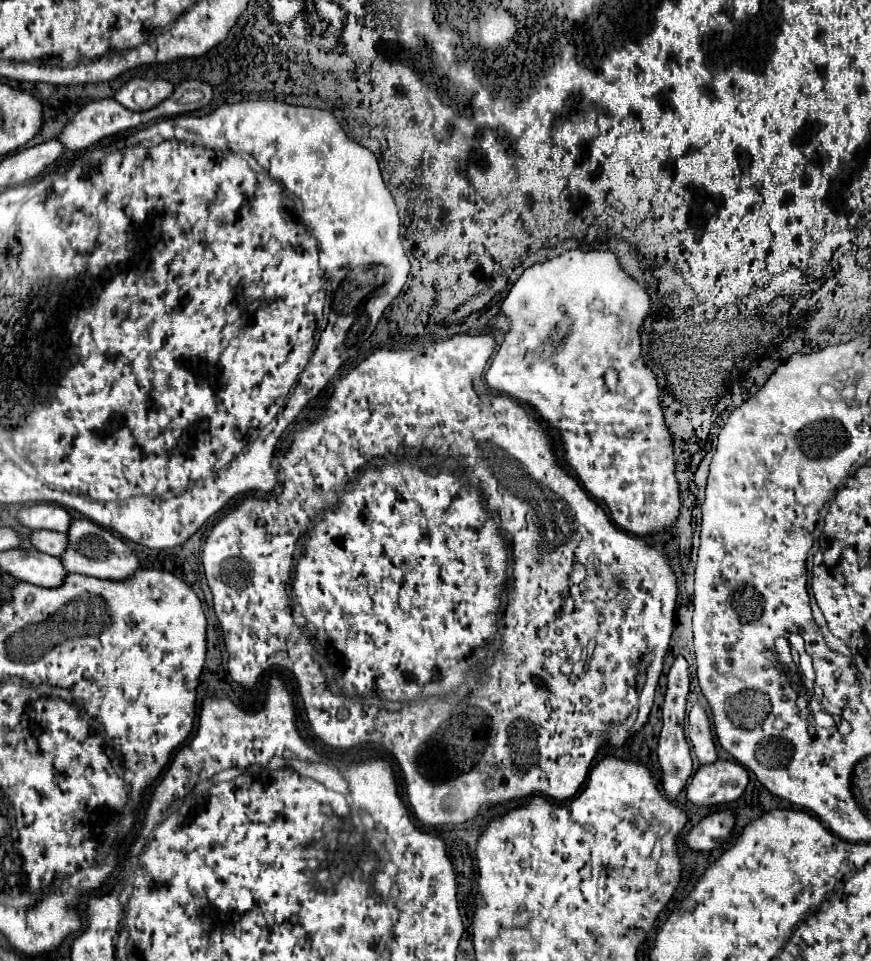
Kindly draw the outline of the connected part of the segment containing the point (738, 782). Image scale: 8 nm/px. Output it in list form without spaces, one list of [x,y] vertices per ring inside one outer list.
[[[718,759],[714,765],[704,765],[694,773],[686,789],[686,799],[700,807],[724,805],[736,801],[746,785],[748,773],[742,765]]]

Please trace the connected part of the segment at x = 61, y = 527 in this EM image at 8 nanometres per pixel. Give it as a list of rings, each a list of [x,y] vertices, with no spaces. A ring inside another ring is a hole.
[[[36,503],[36,505],[26,505],[18,511],[16,517],[24,527],[28,529],[50,529],[50,531],[60,531],[66,533],[70,527],[70,515],[64,507],[54,505],[54,503]]]

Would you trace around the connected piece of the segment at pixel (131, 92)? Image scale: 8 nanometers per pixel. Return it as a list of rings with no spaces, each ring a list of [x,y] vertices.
[[[132,77],[114,93],[112,99],[116,99],[130,111],[146,111],[164,101],[172,91],[174,85],[164,79]]]

